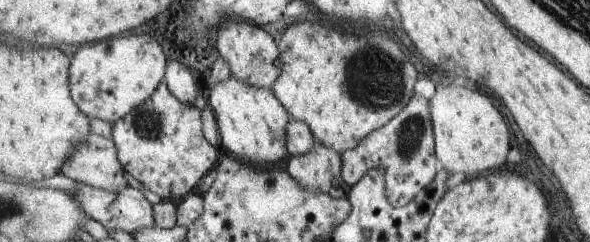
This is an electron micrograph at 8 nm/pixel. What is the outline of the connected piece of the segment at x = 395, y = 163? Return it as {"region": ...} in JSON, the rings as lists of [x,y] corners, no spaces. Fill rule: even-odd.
{"region":[[[416,93],[412,101],[400,115],[388,122],[384,128],[372,132],[364,138],[358,148],[346,150],[343,156],[343,176],[345,182],[354,189],[358,182],[372,172],[372,168],[385,168],[386,196],[395,207],[404,207],[436,180],[440,172],[440,162],[435,150],[435,129],[432,121],[430,100]]]}

